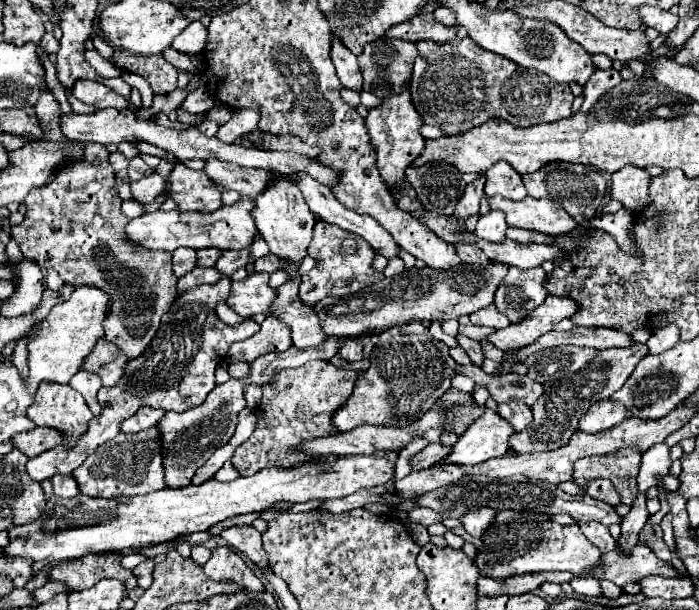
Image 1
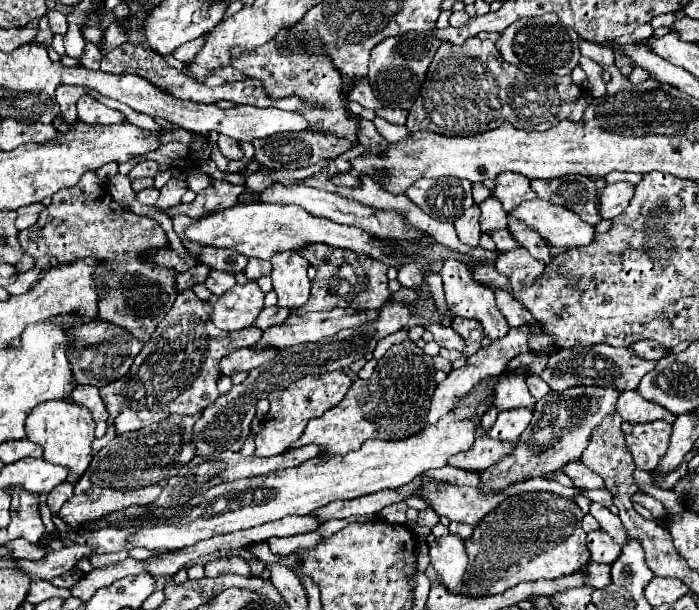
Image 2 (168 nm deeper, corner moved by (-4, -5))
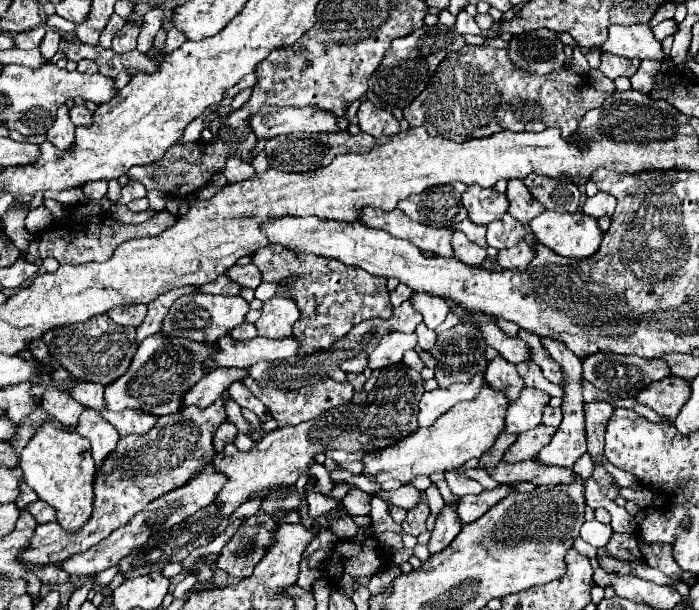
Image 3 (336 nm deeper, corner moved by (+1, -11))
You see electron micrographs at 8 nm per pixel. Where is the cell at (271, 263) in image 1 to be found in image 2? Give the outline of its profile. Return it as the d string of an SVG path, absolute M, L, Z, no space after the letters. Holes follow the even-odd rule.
M250 259L246 269L244 269L244 275L250 279L250 281L256 281L264 275L268 275L272 271L272 265L270 261L262 261L262 259Z

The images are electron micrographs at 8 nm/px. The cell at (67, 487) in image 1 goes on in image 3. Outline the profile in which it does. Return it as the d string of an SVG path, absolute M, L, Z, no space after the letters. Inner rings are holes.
M35 501L29 505L29 511L33 513L33 517L37 519L37 523L49 523L55 521L55 509L45 503L45 501Z

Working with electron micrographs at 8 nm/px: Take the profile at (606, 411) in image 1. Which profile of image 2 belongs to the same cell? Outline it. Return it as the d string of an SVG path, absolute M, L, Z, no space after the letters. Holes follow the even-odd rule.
M624 391L622 397L618 397L618 413L624 421L634 423L646 423L656 419L664 419L670 423L676 421L676 417L668 409L662 409L662 405L654 405L654 401L646 401L636 391Z

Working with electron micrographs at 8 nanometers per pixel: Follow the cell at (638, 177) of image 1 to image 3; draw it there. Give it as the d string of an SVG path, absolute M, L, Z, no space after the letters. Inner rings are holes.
M597 193L595 197L589 197L583 205L583 213L589 215L589 217L611 217L613 211L615 211L615 205L617 205L617 199L609 193Z

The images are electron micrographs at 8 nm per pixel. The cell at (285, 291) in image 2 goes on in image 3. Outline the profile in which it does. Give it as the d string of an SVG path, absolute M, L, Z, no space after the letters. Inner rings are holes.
M273 295L269 301L265 301L261 311L263 313L255 325L259 335L269 339L289 337L293 323L299 319L297 303L285 295Z

